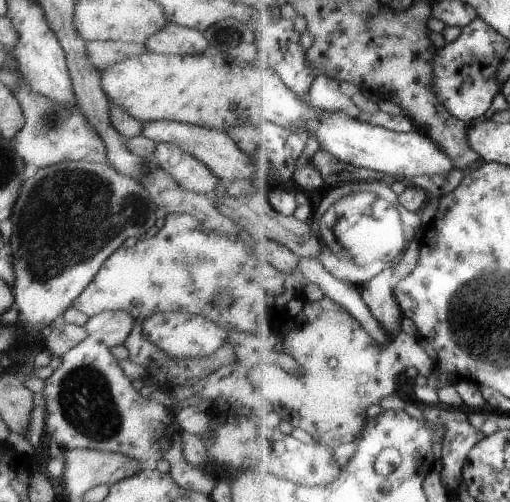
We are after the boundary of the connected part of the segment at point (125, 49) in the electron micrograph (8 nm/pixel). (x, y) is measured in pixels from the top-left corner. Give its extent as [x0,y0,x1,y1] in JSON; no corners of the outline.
[87,41,148,72]

